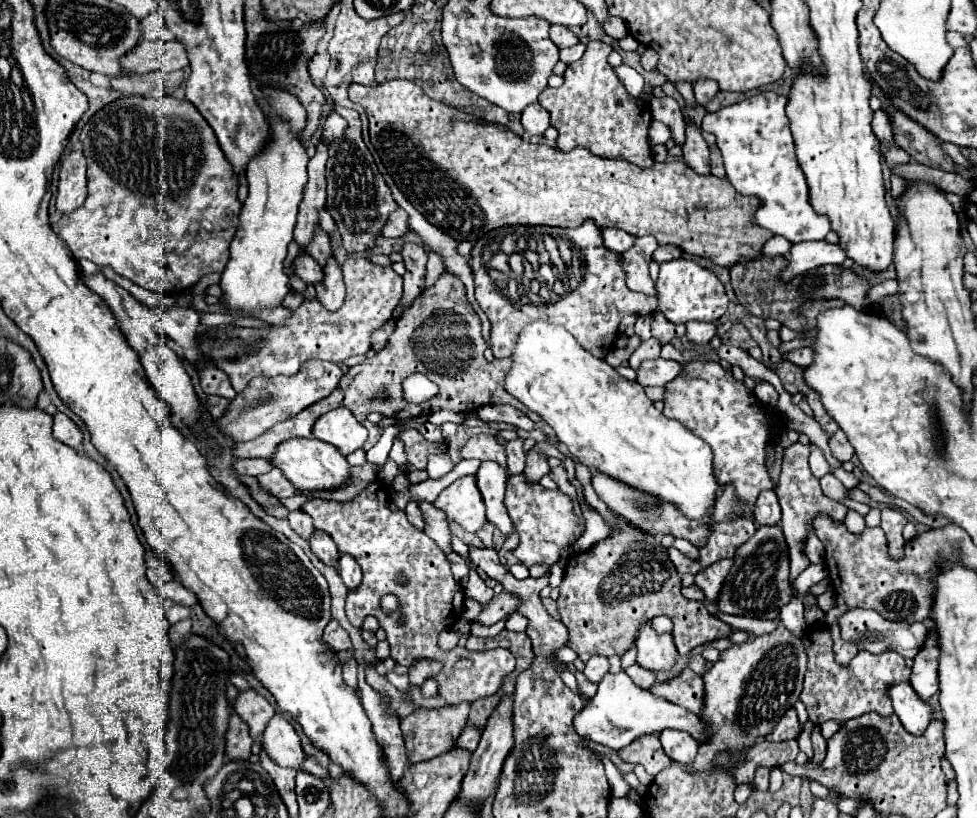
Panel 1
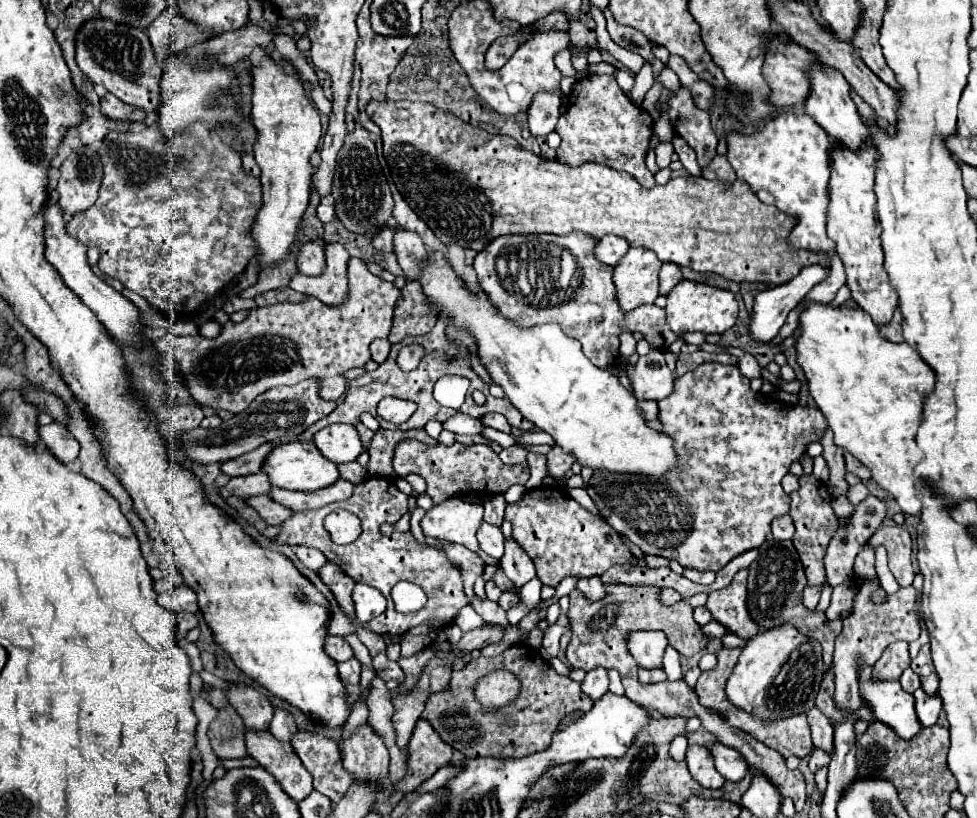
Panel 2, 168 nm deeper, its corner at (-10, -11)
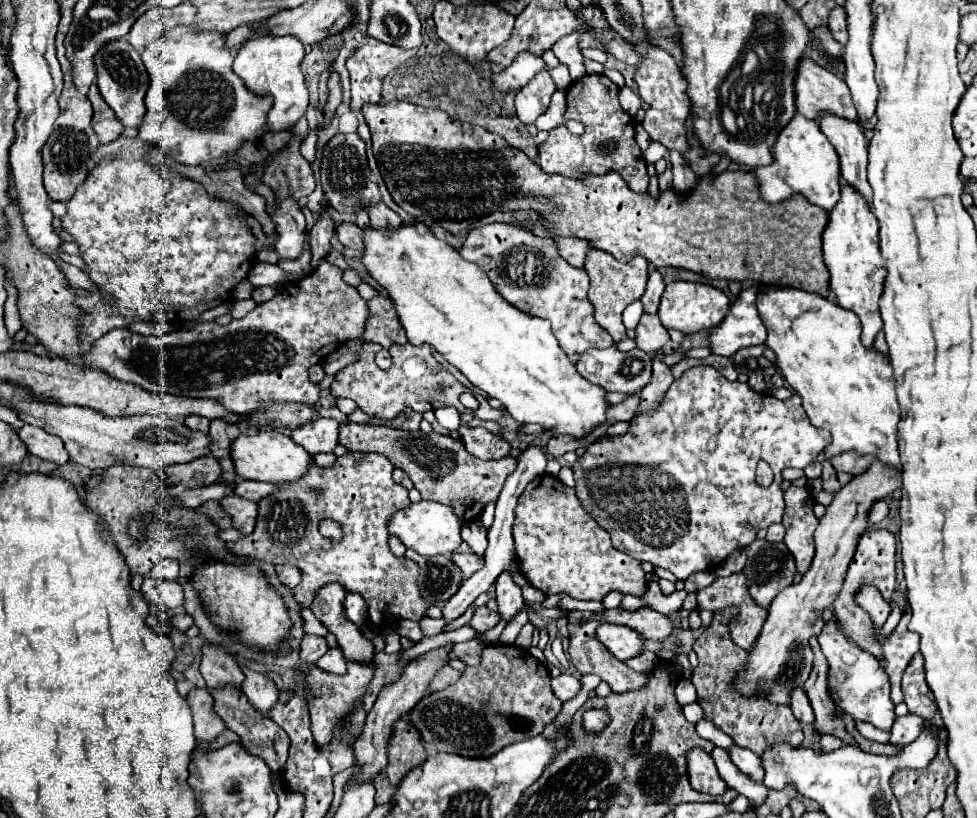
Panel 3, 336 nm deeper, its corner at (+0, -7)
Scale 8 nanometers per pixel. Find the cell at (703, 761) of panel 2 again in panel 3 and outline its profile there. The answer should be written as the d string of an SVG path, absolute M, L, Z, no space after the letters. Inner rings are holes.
M702 749L688 751L688 777L692 787L700 793L722 795L728 789L728 785L720 779L712 757Z

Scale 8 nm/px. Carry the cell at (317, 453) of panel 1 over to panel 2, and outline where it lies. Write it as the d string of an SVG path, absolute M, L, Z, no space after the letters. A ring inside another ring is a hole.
M290 441L290 443L276 445L272 449L272 453L268 455L268 459L264 461L262 469L268 473L270 483L274 487L290 489L290 491L316 491L316 489L334 485L340 479L338 465L324 459L320 449L308 441Z

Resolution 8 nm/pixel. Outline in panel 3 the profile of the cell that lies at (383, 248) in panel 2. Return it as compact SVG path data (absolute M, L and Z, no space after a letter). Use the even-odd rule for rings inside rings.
M340 223L336 227L336 237L344 247L362 251L362 229L354 223Z

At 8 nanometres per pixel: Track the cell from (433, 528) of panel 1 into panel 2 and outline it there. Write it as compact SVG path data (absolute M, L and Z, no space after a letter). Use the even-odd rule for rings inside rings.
M432 539L432 545L444 545L444 553L448 555L448 559L460 567L462 577L464 577L464 591L468 597L474 595L474 581L476 577L484 571L484 561L480 559L478 553L464 549L462 545L452 545L448 541L436 541Z

